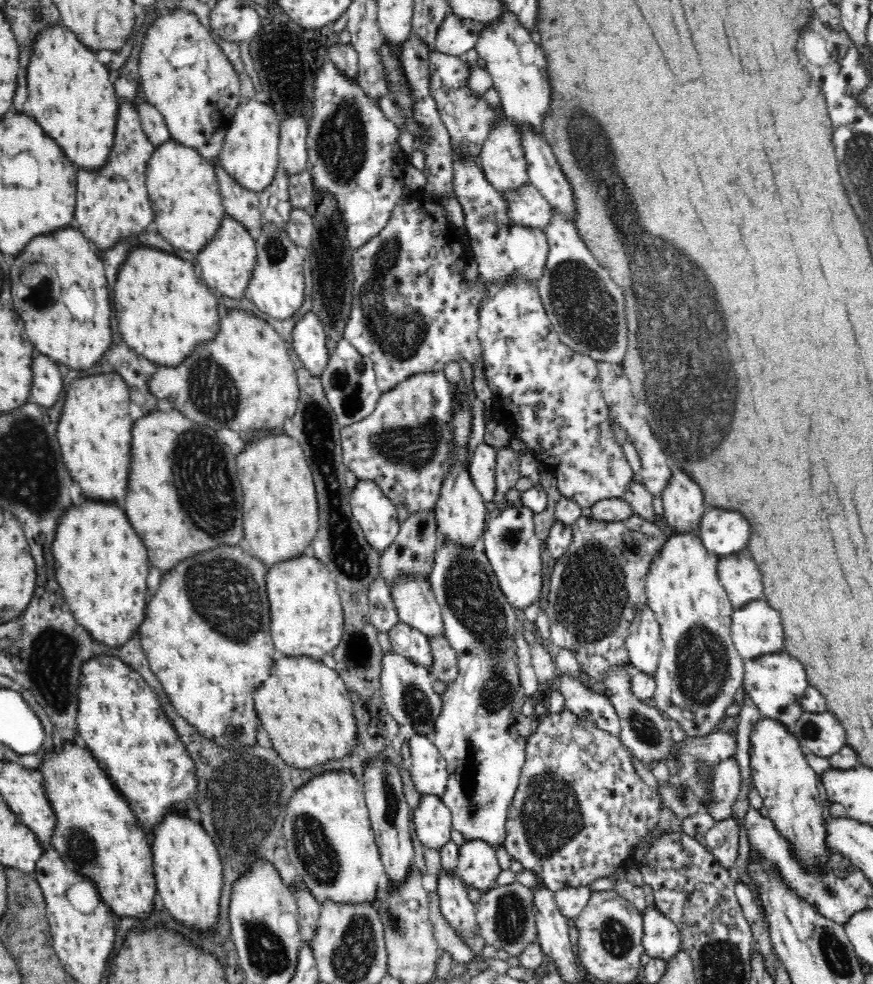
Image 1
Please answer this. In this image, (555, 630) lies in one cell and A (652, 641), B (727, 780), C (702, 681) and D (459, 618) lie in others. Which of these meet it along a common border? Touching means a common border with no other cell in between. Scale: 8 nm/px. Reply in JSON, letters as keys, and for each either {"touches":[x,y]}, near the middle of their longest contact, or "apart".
{"A":{"touches":[628,633]},"B":"apart","C":{"touches":[650,567]},"D":"apart"}

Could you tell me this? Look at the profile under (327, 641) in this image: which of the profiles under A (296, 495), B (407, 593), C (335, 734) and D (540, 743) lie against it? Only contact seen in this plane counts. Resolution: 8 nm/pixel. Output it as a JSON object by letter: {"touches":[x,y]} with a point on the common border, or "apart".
{"A":{"touches":[285,562]},"B":"apart","C":{"touches":[300,657]},"D":"apart"}

